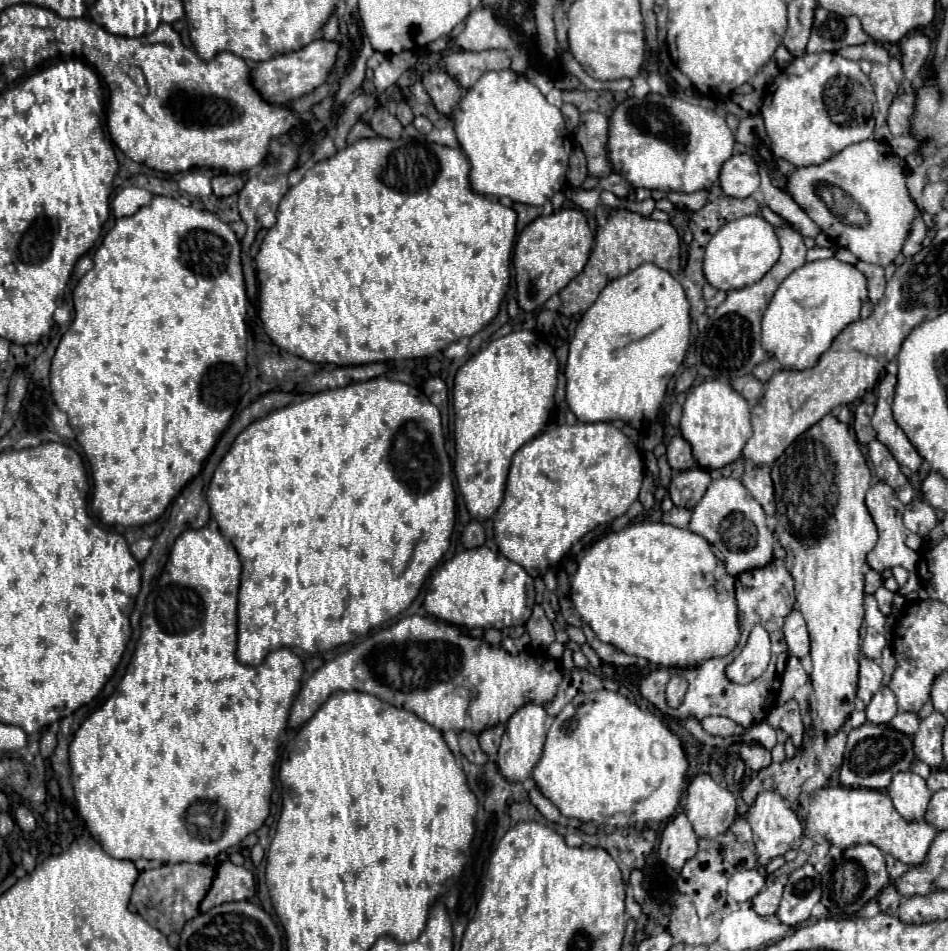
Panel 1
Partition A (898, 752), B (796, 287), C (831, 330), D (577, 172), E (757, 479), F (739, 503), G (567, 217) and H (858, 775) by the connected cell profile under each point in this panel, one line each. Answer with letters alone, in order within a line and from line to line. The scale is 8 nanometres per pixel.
A H
B C
D
E
F
G

